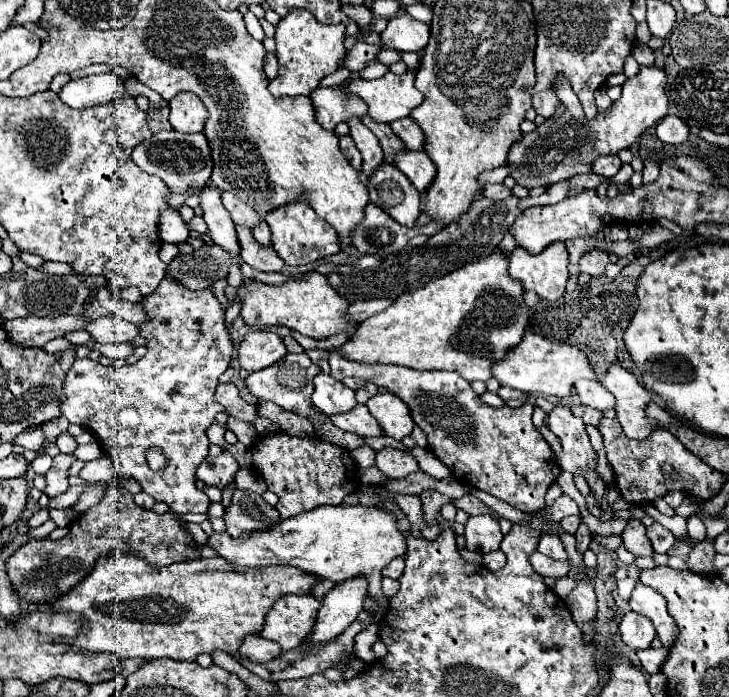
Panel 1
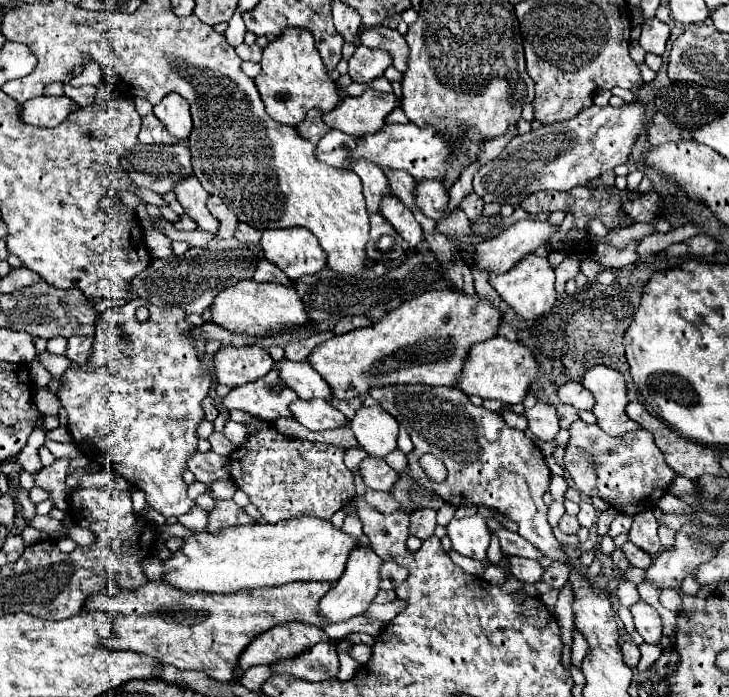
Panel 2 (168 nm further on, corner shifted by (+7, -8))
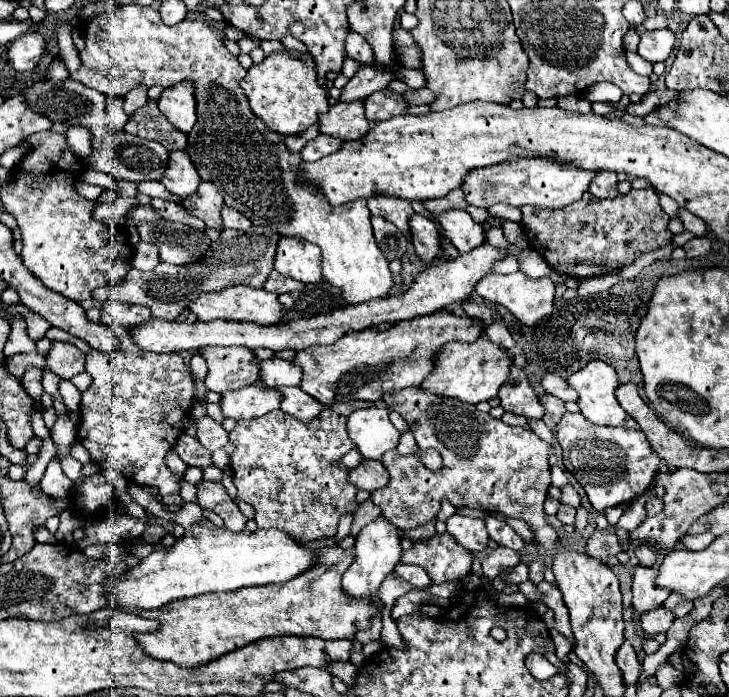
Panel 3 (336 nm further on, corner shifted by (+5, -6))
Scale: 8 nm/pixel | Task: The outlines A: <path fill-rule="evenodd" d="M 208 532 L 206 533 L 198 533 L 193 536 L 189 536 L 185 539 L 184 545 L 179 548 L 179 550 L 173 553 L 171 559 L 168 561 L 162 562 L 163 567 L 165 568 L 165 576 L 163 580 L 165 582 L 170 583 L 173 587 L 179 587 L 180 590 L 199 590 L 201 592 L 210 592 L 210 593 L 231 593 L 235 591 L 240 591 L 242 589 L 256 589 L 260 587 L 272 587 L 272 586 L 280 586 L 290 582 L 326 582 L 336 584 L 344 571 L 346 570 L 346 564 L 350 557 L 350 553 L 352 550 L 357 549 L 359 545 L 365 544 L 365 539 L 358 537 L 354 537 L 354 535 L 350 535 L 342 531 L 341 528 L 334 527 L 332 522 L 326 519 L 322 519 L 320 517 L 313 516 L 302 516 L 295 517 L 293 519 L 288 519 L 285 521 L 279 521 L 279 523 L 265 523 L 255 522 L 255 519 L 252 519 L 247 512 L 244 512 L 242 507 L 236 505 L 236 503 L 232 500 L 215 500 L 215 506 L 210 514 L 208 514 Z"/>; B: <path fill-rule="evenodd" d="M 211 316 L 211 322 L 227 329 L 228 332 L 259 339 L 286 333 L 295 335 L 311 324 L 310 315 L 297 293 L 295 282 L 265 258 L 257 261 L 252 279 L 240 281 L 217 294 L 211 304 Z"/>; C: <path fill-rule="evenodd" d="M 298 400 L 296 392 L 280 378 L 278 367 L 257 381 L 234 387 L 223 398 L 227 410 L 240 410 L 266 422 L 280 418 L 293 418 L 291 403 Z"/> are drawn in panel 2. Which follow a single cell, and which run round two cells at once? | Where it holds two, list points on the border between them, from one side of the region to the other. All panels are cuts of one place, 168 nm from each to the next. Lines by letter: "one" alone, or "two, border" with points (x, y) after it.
A: two, border (254, 521), (252, 524), (222, 528), (216, 534), (208, 532)
B: two, border (251, 279), (258, 282), (268, 281), (281, 284), (287, 284), (292, 281)
C: one

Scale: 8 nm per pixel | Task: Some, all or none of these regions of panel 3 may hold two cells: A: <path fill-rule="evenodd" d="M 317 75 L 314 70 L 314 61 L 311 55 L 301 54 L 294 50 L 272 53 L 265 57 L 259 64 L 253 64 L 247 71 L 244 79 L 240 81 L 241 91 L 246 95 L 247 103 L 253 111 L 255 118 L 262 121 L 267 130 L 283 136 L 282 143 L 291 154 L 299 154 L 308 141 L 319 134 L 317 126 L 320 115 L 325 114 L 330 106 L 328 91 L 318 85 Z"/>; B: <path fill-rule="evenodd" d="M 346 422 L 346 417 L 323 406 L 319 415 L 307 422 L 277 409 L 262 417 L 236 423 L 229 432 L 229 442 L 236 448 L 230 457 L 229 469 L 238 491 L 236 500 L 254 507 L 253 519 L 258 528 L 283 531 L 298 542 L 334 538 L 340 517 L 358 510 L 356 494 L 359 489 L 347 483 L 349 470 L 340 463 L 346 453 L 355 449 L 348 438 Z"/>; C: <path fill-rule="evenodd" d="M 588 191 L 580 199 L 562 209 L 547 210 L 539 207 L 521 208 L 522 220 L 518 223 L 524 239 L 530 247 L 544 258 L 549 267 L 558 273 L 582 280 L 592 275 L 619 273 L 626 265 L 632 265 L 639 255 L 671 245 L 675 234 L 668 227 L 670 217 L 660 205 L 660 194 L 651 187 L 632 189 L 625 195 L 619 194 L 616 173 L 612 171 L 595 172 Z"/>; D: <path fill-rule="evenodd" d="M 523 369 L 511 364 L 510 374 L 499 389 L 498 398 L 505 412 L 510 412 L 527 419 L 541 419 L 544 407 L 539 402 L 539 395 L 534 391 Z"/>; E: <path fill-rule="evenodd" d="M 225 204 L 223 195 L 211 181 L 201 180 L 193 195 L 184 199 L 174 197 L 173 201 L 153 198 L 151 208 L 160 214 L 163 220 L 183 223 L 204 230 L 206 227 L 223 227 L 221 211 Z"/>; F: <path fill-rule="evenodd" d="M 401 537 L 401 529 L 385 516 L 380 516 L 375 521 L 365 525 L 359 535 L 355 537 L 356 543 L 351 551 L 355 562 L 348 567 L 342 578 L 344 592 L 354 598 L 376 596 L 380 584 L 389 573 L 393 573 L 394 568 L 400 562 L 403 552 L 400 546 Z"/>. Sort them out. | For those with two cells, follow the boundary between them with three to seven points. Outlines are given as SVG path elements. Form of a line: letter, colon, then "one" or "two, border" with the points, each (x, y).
A: two, border (316, 124), (308, 126), (299, 134), (283, 136)
B: one
C: two, border (587, 191), (599, 198), (614, 198), (619, 194)
D: one
E: two, border (174, 202), (177, 202), (201, 220), (205, 227)
F: one

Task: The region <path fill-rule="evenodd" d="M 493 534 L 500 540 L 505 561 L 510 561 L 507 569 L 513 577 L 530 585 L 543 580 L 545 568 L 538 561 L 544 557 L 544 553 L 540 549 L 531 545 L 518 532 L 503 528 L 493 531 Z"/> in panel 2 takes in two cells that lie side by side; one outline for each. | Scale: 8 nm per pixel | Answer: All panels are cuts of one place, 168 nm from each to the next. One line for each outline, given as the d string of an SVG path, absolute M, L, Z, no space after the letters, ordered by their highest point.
M498 529L493 531L500 540L501 550L504 558L507 556L524 557L524 559L540 561L544 553L540 552L535 545L531 545L527 539L521 537L518 532L508 529Z
M507 556L505 561L510 561L507 569L516 579L530 585L535 585L538 581L543 580L545 568L538 561L515 556Z

